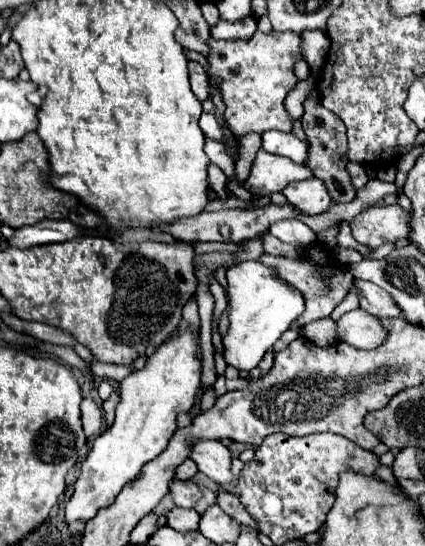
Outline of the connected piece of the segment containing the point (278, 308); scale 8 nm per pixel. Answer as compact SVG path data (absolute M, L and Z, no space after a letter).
M259 260L231 266L227 270L227 282L229 282L231 312L229 312L229 332L223 338L225 360L237 370L249 372L257 368L263 354L271 350L271 346L281 338L281 334L289 330L291 324L305 312L305 300L295 286L281 280L271 266Z

